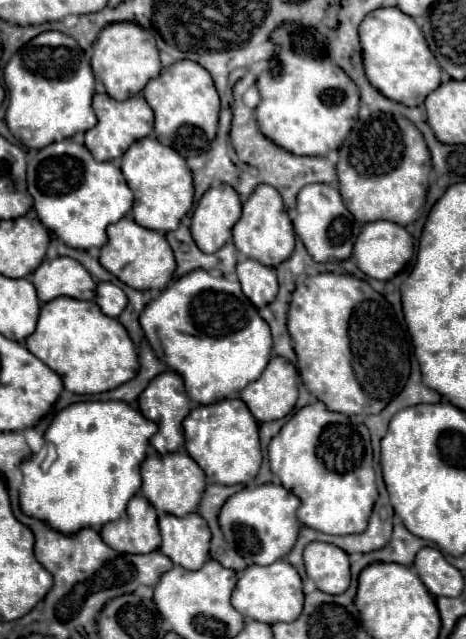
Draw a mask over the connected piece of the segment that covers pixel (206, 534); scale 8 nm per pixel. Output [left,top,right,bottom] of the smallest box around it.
[159,515,211,571]

